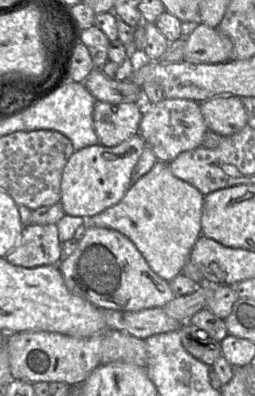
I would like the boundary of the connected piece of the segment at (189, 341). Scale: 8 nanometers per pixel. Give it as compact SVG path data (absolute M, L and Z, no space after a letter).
M184 323L178 332L185 350L209 367L212 367L216 360L222 356L221 343L197 327Z

